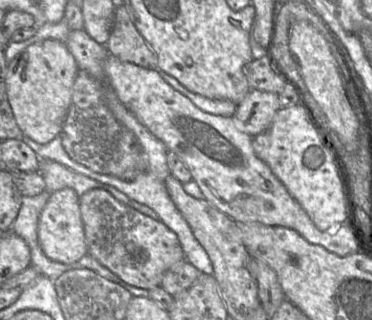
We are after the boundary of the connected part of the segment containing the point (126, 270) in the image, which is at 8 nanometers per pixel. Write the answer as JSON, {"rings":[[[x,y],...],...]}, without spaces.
{"rings":[[[99,188],[87,191],[80,197],[79,206],[88,254],[124,282],[151,290],[160,286],[165,272],[170,267],[185,259],[177,235],[161,220],[154,220],[129,205],[119,202],[108,191]]]}

